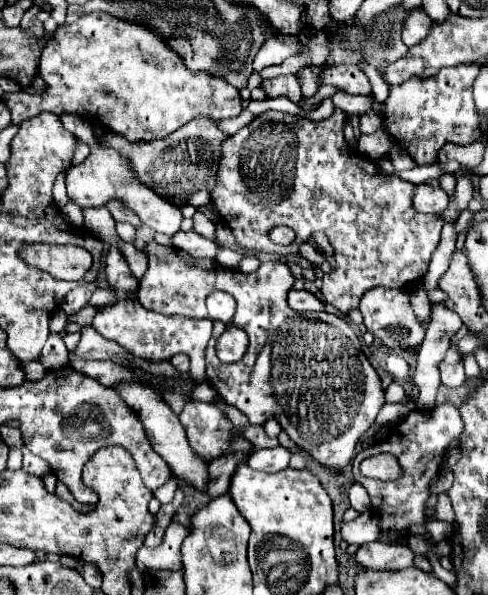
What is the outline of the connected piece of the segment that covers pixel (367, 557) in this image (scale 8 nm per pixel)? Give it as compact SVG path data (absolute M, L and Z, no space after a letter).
M391 542L363 544L355 556L357 564L373 570L403 570L413 566L413 552L407 546Z

